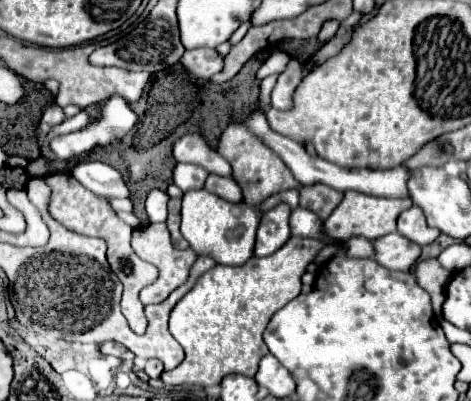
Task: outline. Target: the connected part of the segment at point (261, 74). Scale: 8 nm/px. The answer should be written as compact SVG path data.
M282 51L274 52L274 54L270 55L269 58L262 63L256 77L261 80L271 74L281 74L286 69L288 62L288 54Z

